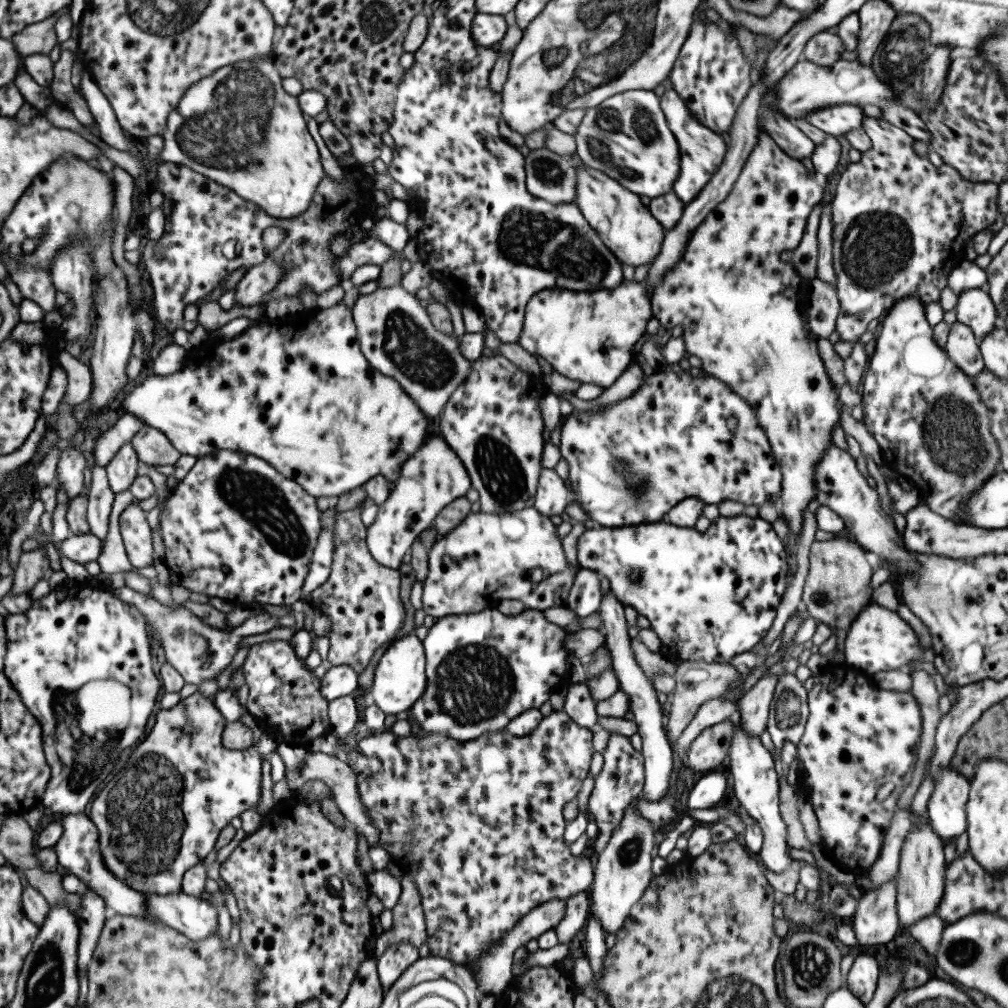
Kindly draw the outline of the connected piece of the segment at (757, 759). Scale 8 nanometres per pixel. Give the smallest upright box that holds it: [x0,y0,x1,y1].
[729,714,793,873]

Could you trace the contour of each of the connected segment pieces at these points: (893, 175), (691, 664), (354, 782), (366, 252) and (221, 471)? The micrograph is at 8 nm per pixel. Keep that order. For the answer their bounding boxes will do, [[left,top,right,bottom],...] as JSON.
[[832,116,999,343],[666,660,738,748],[298,752,379,848],[333,235,395,283],[159,450,321,606]]

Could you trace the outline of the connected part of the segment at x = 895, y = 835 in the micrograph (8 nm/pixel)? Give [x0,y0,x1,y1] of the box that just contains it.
[868,809,912,889]

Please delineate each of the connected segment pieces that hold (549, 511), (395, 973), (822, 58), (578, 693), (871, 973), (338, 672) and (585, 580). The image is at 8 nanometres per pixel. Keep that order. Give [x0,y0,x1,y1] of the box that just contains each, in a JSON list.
[[534,468,571,515],[375,942,420,993],[803,31,845,65],[563,683,598,729],[846,952,880,1004],[320,664,359,700],[567,568,601,617]]

